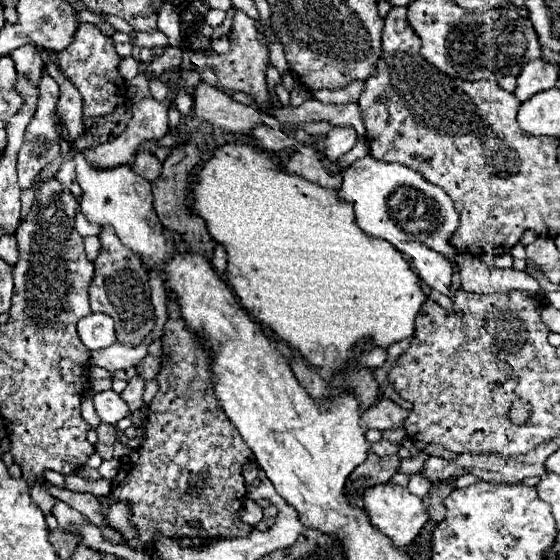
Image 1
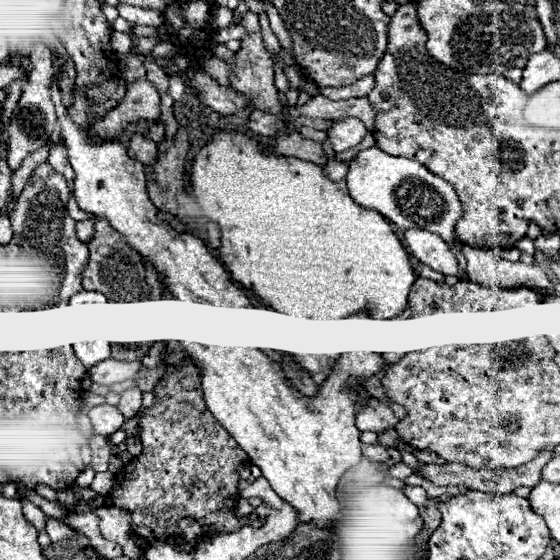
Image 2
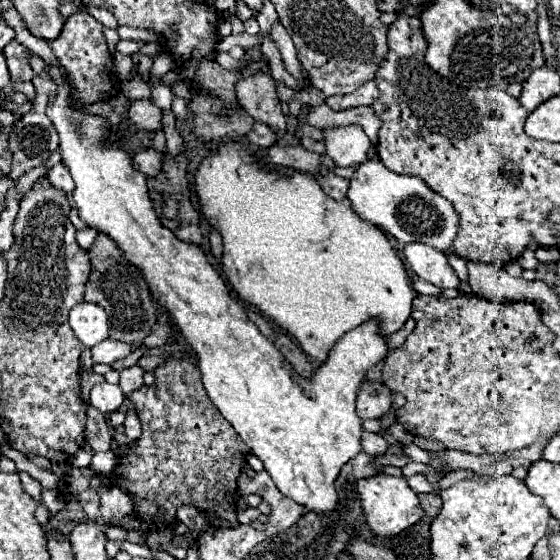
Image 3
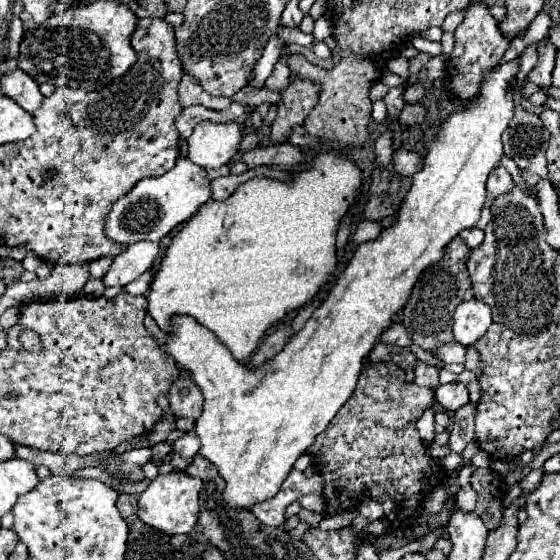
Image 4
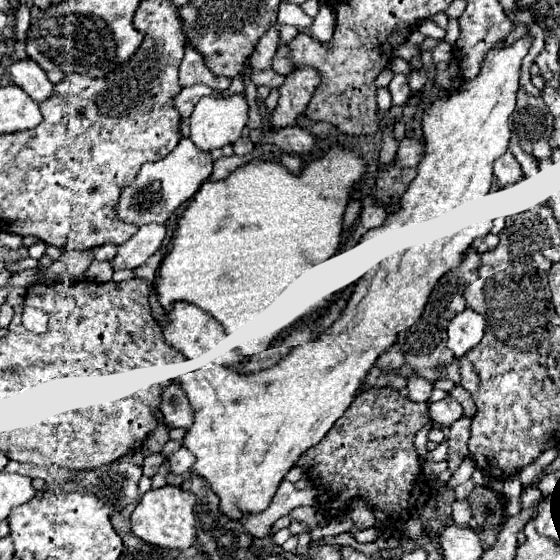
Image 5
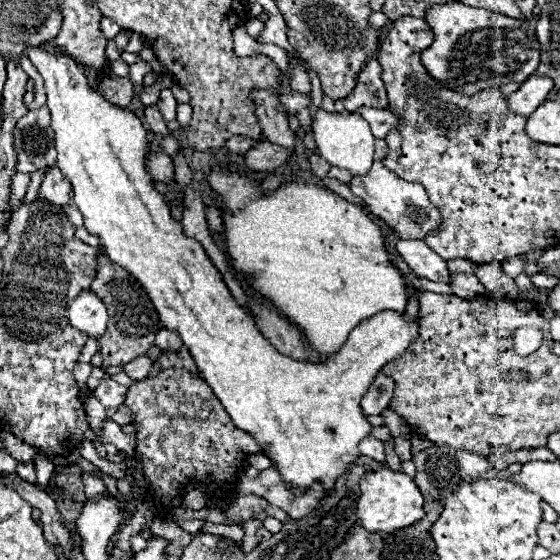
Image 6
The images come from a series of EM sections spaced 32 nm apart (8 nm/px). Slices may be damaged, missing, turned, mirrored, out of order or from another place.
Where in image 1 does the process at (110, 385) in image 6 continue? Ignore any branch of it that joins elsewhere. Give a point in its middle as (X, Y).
(108, 405)

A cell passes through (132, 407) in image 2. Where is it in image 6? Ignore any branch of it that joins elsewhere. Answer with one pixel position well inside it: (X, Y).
(139, 369)

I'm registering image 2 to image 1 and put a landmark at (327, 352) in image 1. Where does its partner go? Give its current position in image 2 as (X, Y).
(321, 359)

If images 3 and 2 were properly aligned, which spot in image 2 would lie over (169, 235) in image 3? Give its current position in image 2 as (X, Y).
(168, 225)

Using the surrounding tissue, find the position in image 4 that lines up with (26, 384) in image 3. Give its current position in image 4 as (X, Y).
(533, 384)

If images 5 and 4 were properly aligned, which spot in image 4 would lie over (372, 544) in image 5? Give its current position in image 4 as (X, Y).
(379, 533)

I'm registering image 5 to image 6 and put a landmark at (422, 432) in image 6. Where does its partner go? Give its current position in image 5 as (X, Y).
(131, 446)

